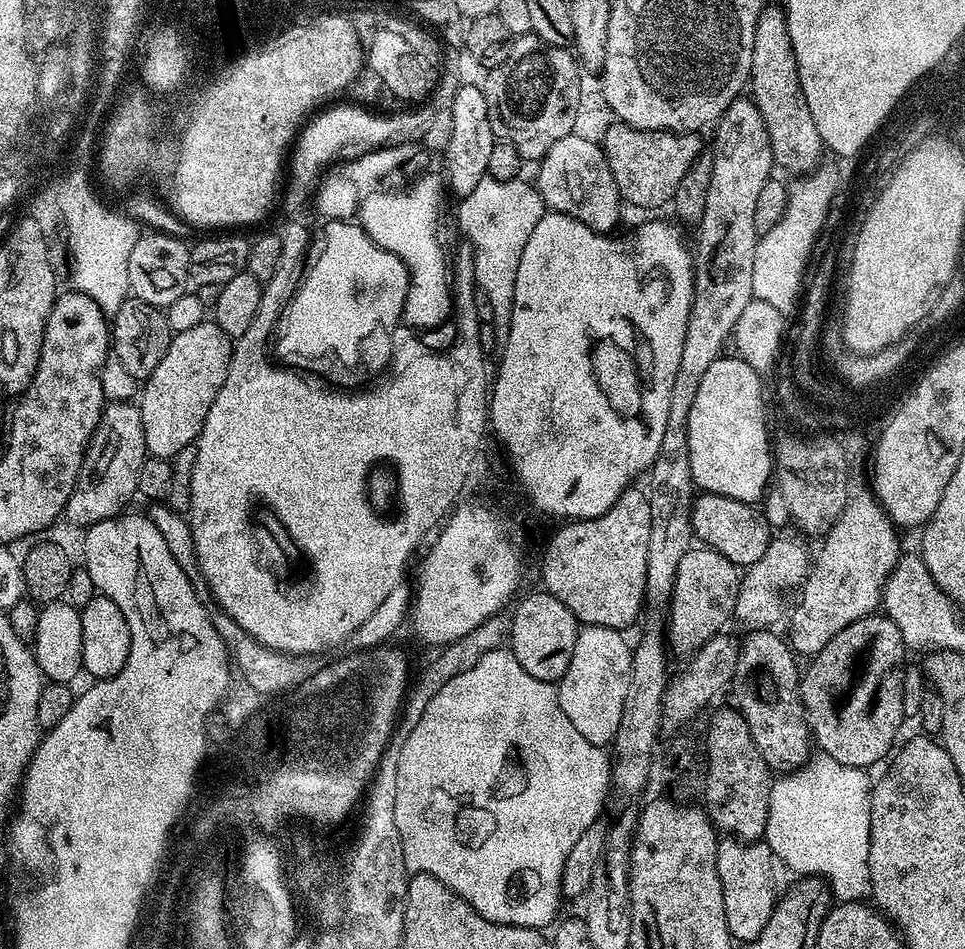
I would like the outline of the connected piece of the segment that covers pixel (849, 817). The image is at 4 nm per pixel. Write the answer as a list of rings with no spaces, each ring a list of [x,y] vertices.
[[[821,752],[813,753],[803,767],[777,777],[770,794],[770,810],[764,827],[764,843],[773,857],[798,876],[820,877],[840,902],[859,900],[869,895],[870,798],[872,780],[862,768],[843,766]]]

